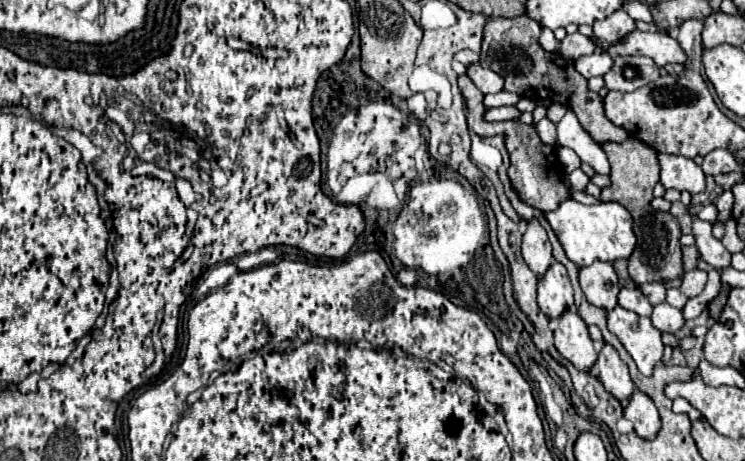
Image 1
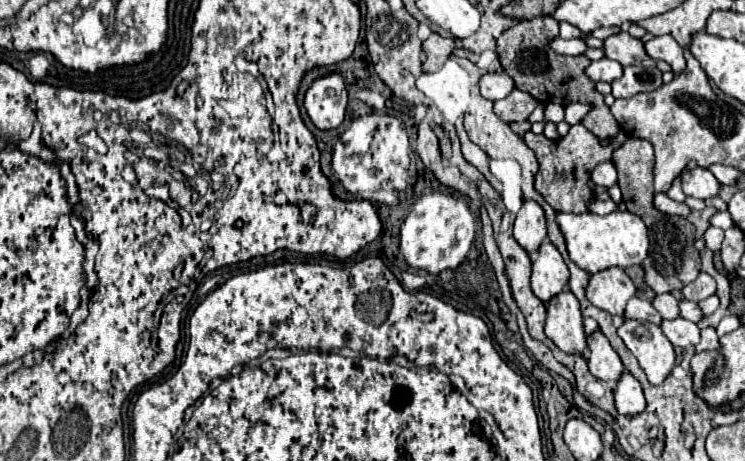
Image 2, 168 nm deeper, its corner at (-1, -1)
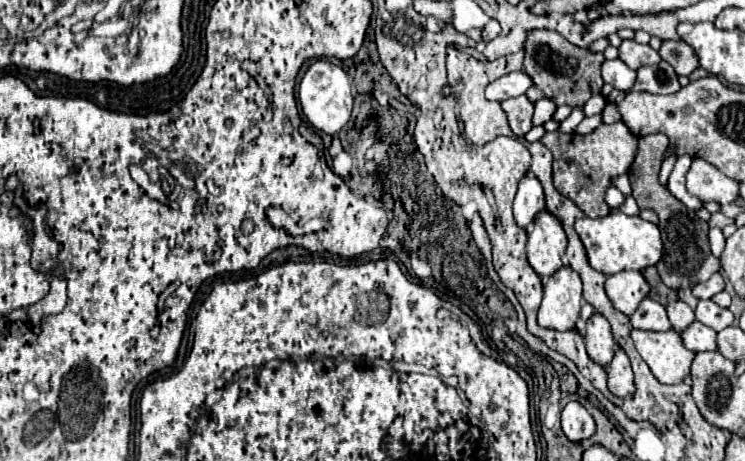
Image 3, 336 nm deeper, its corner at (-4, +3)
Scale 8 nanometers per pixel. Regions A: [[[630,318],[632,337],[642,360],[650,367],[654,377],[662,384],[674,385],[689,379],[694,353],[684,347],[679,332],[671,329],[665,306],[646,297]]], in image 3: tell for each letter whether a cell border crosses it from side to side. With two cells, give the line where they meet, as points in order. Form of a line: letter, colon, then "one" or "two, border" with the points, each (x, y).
A: two, border (634, 328), (658, 331), (670, 329)

